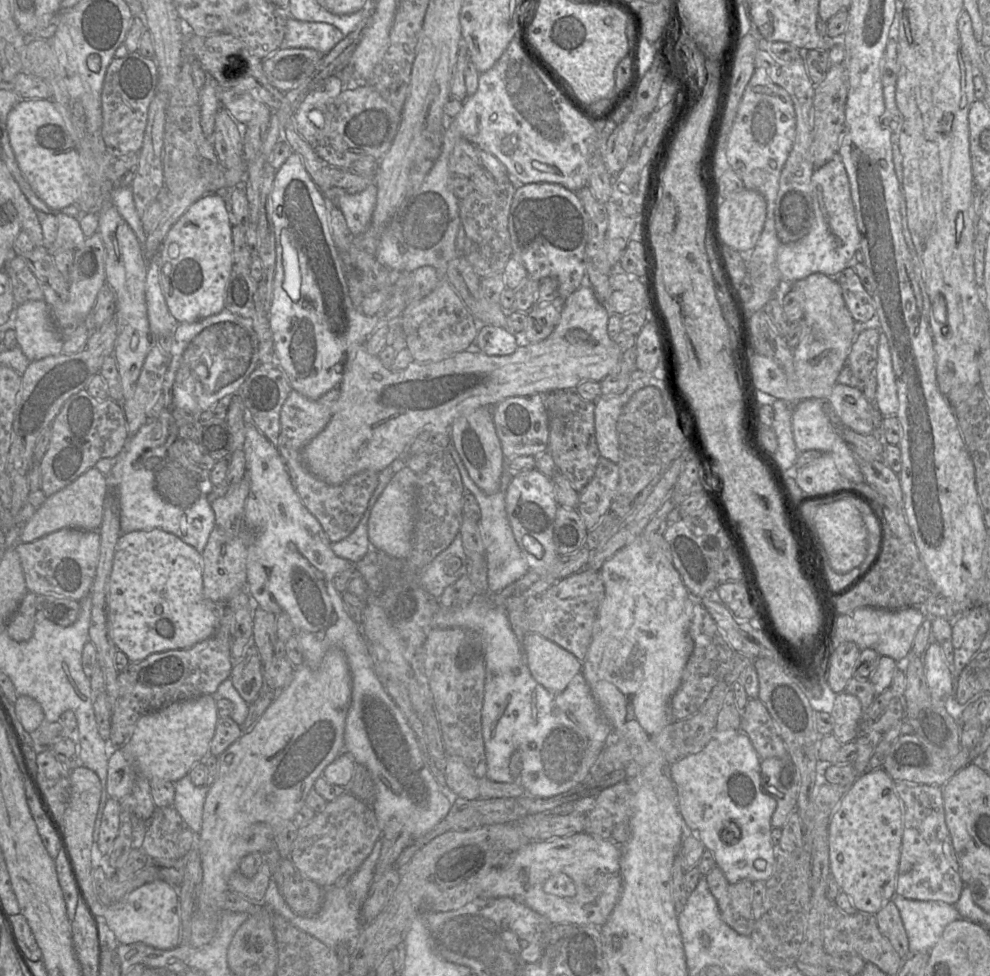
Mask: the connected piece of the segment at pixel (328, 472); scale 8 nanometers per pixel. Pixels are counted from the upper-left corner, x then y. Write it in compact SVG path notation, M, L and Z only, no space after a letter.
M586 283L581 285L576 291L574 291L568 298L566 298L561 303L559 322L553 332L546 339L536 343L524 342L518 346L515 352L509 355L490 356L484 354L481 351L471 353L465 350L458 352L451 357L436 362L421 363L413 360L407 366L407 368L403 370L394 370L385 367L378 356L369 354L366 350L365 344L360 345L357 348L353 359L350 362L347 362L343 378L338 385L340 395L336 403L336 411L334 412L331 420L324 428L324 430L320 432L303 448L303 461L306 464L307 468L310 470L310 472L316 477L320 478L328 484L340 485L346 482L352 476L366 470L380 473L390 464L392 464L394 460L403 457L406 454L409 445L412 443L413 440L418 437L421 432L431 427L450 428L451 424L457 417L465 413L469 413L479 407L492 407L507 398L515 396L528 396L533 394L546 395L550 392L562 389L575 389L581 382L587 380L600 382L616 368L623 352L614 342L614 340L609 337L607 333L607 323L609 316L610 313L608 309L601 302L598 301L593 289Z

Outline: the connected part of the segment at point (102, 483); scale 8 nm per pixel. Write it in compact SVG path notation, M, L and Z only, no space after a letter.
M96 467L87 469L72 483L46 497L22 528L20 542L28 543L63 528L99 530L104 512L104 500L108 492L108 477Z

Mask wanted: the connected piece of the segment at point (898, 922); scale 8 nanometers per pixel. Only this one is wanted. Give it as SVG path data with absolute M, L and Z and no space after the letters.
M889 901L876 914L880 933L890 942L902 960L910 957L909 944L897 906Z

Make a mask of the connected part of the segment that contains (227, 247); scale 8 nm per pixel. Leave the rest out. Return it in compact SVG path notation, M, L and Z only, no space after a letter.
M218 193L206 194L172 225L160 248L161 290L179 323L193 323L225 309L232 259L231 224L225 201Z

